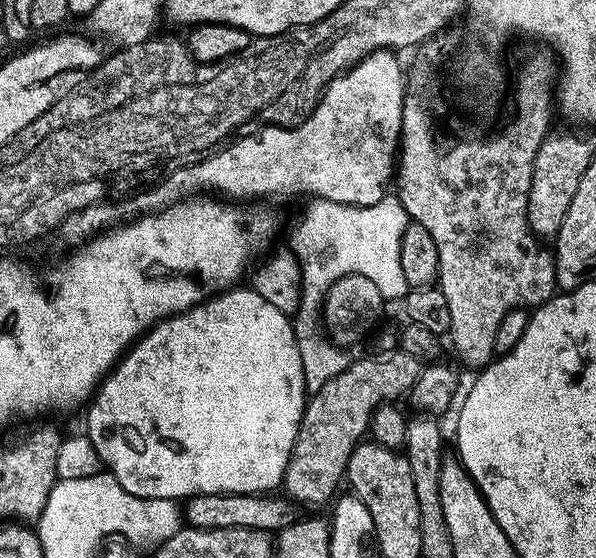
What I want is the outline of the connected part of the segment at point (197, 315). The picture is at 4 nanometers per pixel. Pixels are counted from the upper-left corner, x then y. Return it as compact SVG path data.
M237 285L213 295L211 299L191 307L189 311L181 311L169 319L161 319L152 330L144 332L96 388L86 407L86 434L97 450L103 466L116 478L118 485L122 485L126 493L134 493L134 497L184 501L194 495L259 495L275 492L283 484L286 461L290 461L290 449L294 449L300 418L304 416L305 402L302 357L298 357L293 320L274 309L274 305L266 301L266 297L247 286Z

